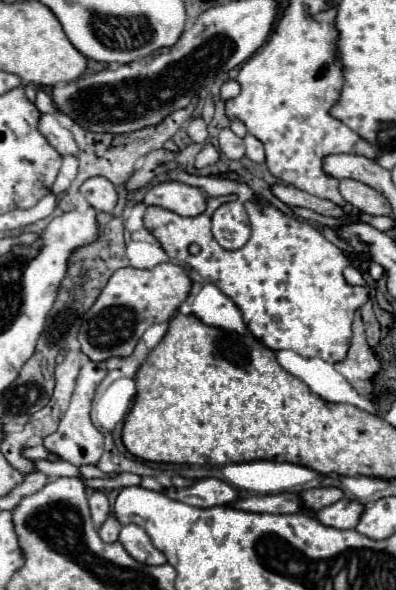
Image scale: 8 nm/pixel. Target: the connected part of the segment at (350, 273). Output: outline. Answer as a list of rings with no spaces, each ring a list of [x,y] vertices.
[[[354,267],[344,269],[344,279],[346,279],[348,285],[364,285],[364,287],[368,287],[368,283],[362,277],[362,273],[358,269],[354,269]]]

